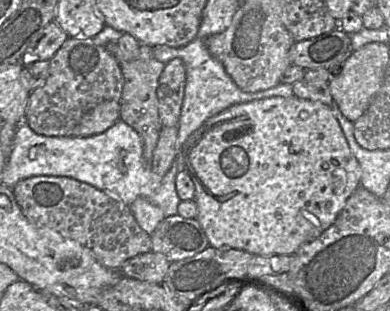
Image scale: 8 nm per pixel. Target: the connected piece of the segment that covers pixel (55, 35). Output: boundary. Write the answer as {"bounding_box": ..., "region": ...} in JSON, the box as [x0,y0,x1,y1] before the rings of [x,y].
{"bounding_box":[20,20,68,67],"region":[[[53,20],[27,48],[20,62],[25,67],[37,61],[50,61],[68,38],[68,34]]]}

